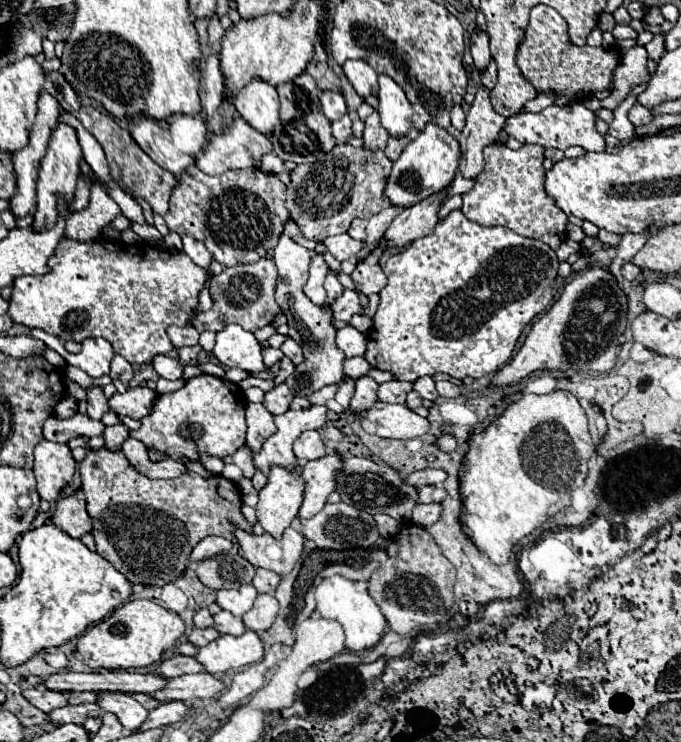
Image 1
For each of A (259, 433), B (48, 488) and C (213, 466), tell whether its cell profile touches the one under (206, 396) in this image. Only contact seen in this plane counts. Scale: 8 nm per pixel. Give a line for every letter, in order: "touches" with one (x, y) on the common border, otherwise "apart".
A: touches (246, 423)
B: apart
C: touches (208, 453)

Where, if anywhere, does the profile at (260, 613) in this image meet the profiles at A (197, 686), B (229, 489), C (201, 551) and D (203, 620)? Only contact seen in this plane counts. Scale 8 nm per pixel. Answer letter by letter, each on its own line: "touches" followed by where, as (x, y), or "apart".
A: apart
B: apart
C: apart
D: apart

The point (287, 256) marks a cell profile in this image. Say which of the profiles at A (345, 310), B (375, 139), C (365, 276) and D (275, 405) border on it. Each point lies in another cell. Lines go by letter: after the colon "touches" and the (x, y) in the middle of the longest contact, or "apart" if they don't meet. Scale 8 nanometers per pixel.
A: touches (332, 310)
B: apart
C: apart
D: touches (290, 389)

